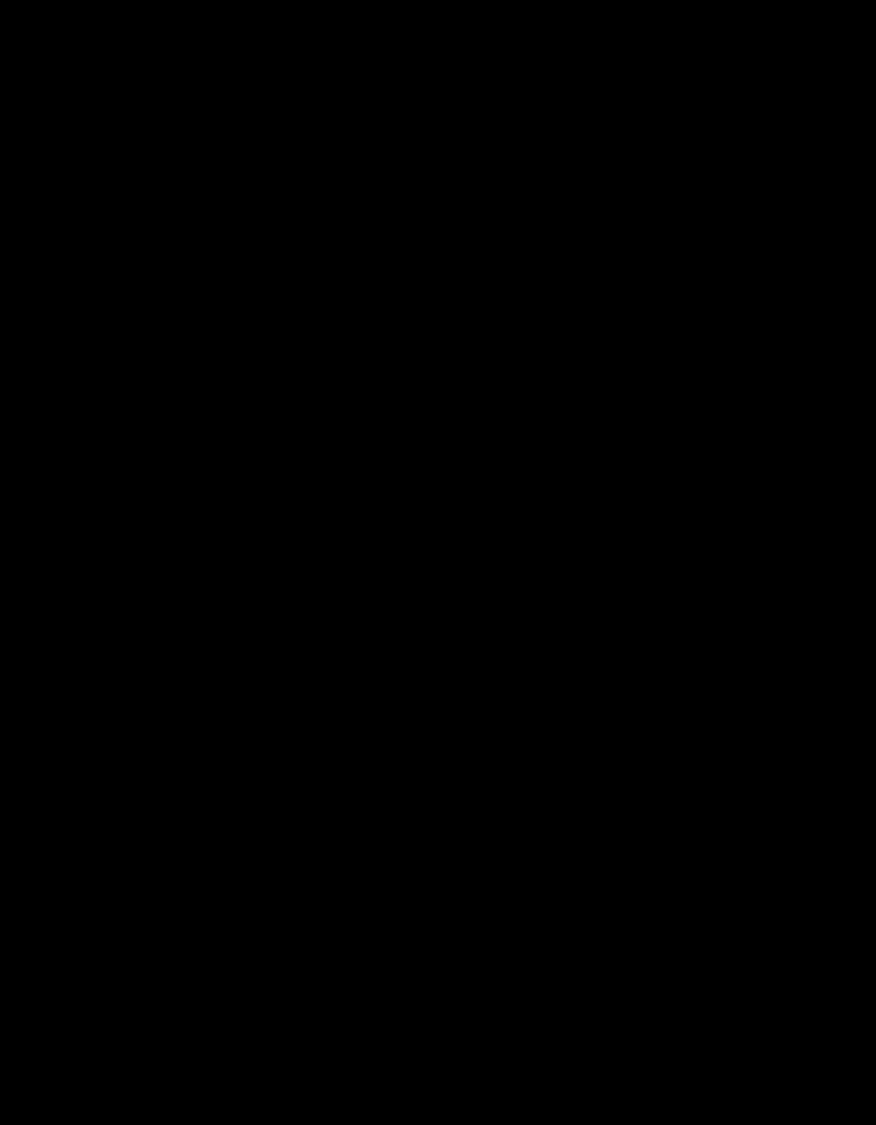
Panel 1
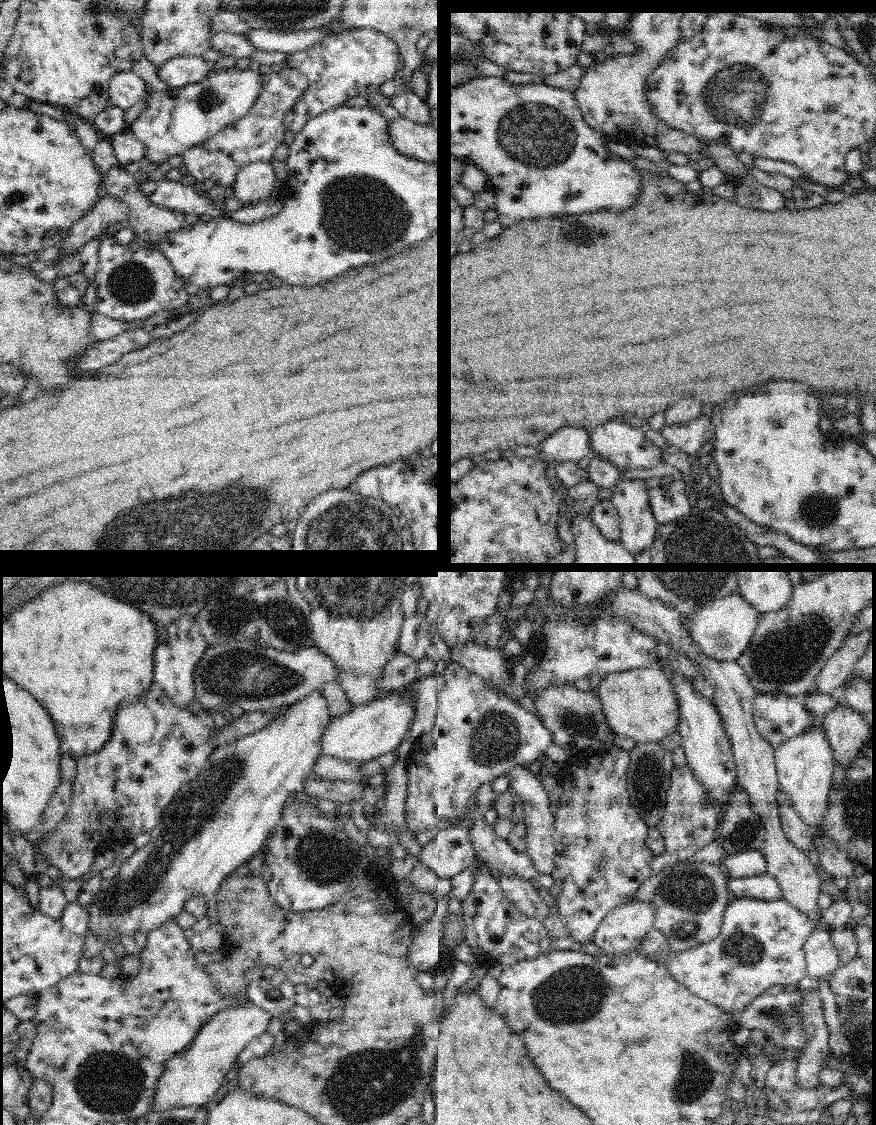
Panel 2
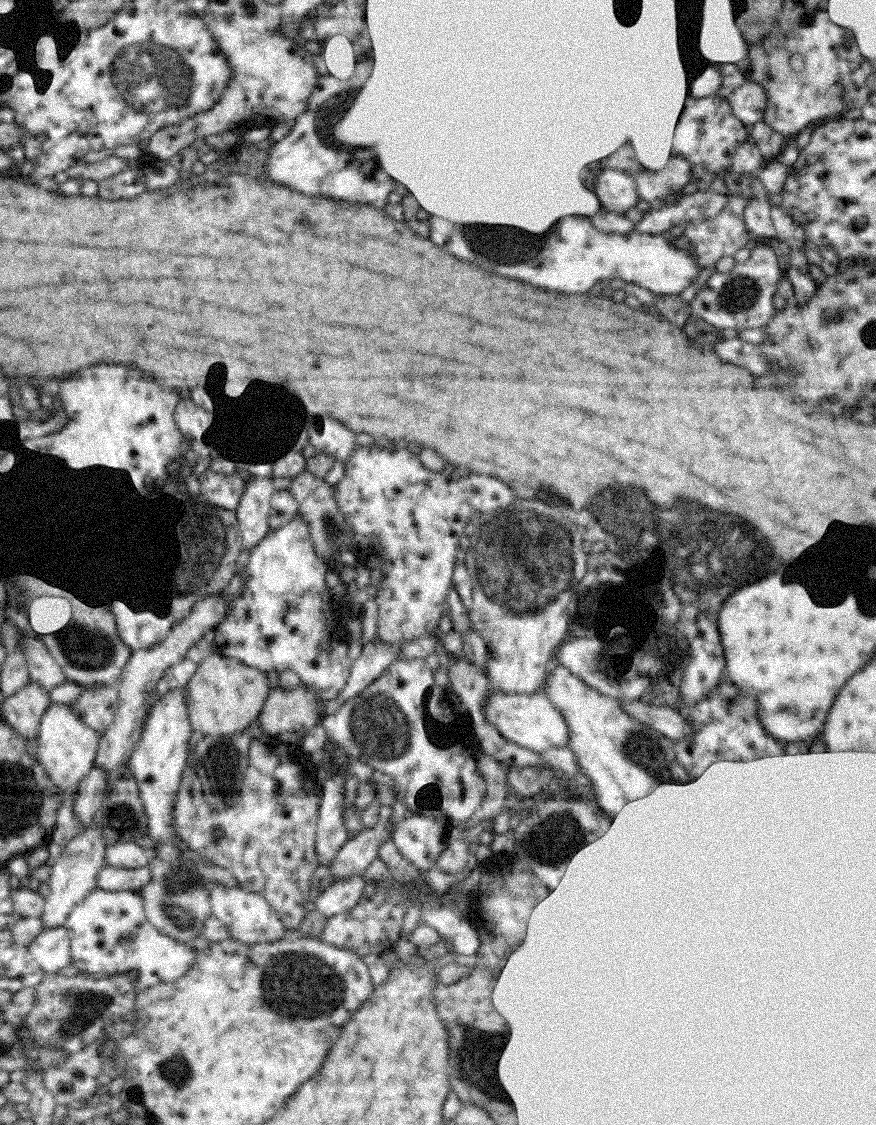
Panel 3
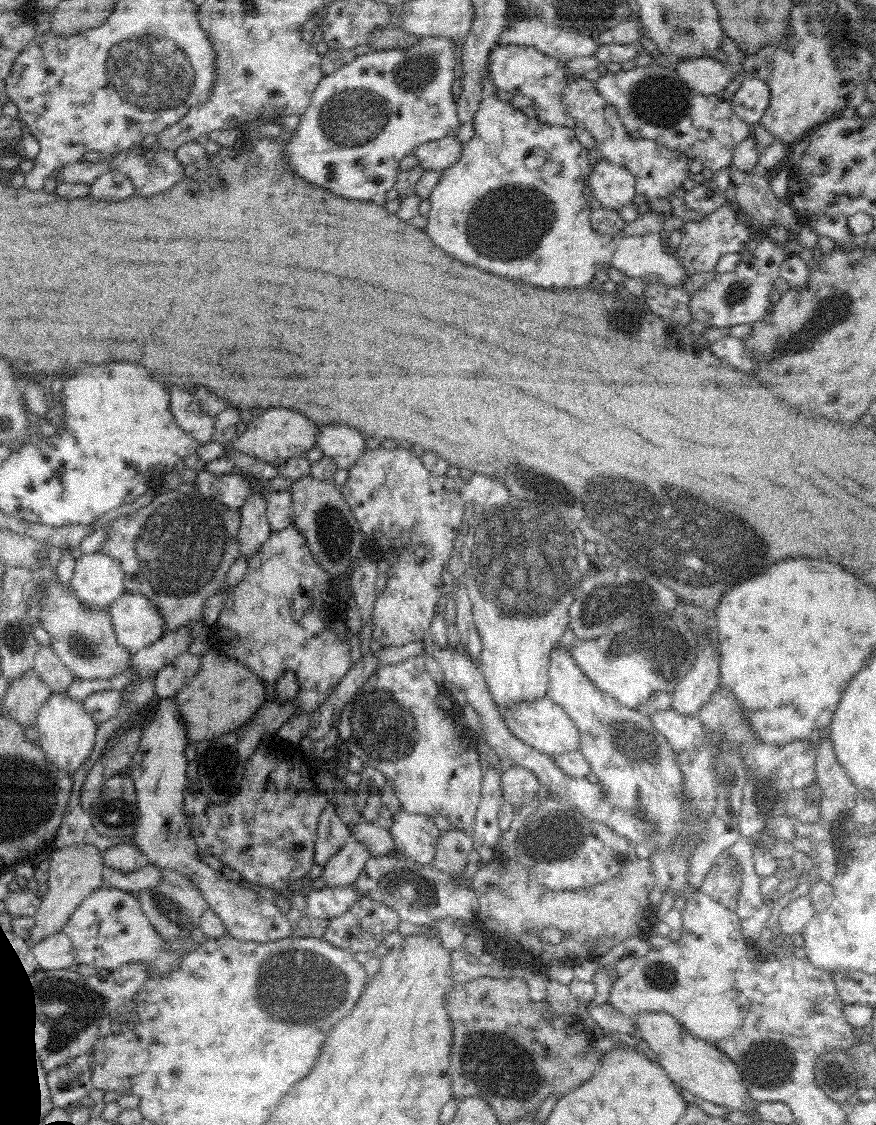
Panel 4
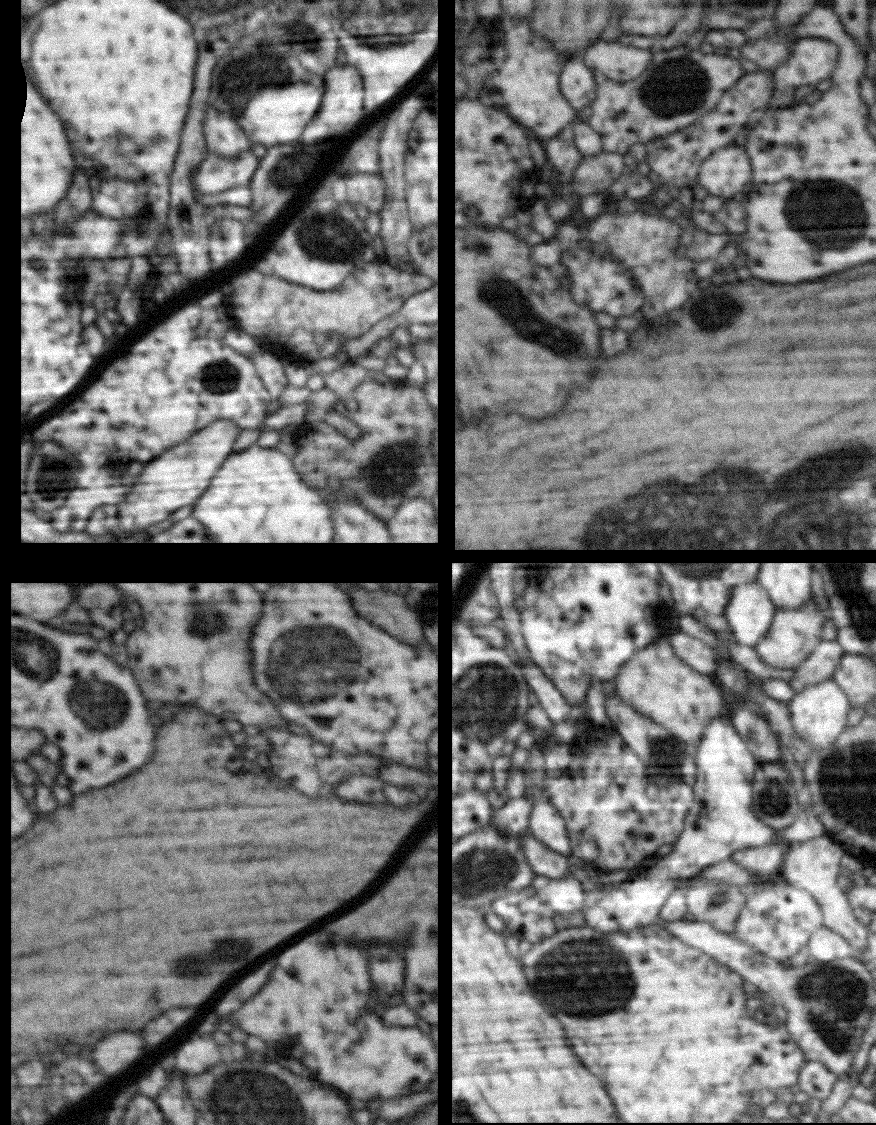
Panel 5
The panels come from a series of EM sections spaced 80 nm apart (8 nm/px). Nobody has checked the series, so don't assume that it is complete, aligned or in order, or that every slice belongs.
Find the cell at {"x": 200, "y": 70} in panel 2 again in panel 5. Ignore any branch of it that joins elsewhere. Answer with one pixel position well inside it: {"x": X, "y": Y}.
{"x": 616, "y": 60}

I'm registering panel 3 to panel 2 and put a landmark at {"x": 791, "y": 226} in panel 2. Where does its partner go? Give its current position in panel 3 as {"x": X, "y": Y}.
{"x": 97, "y": 213}

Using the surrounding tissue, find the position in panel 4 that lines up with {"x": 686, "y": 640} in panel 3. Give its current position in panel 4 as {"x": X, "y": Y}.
{"x": 686, "y": 640}

